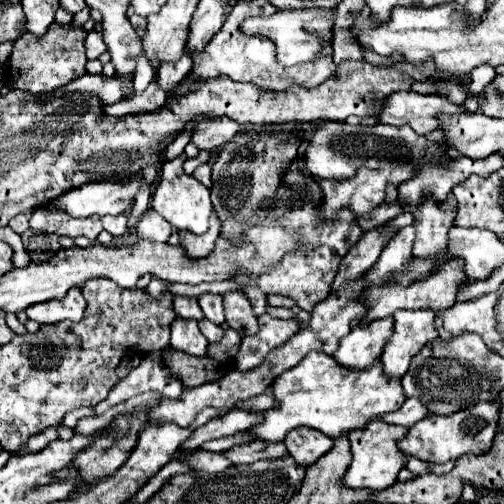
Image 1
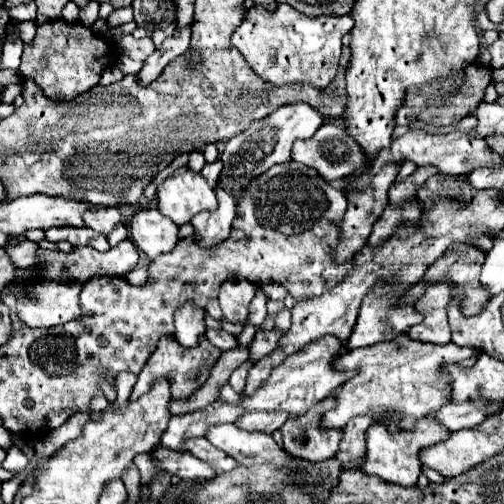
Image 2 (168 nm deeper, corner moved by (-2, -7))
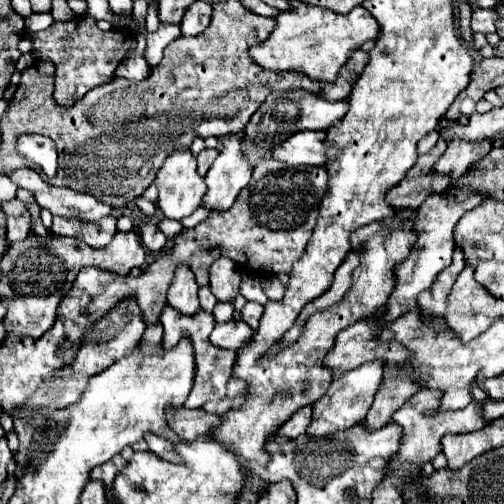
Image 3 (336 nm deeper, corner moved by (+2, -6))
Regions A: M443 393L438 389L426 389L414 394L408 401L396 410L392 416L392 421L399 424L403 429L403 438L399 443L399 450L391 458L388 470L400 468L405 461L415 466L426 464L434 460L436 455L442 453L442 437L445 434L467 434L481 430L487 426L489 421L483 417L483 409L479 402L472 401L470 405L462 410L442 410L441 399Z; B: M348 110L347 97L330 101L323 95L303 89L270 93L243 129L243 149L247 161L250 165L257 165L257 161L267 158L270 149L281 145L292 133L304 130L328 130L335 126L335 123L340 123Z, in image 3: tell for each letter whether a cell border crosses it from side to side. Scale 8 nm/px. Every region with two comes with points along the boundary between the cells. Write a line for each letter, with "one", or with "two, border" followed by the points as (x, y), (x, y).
A: one
B: one

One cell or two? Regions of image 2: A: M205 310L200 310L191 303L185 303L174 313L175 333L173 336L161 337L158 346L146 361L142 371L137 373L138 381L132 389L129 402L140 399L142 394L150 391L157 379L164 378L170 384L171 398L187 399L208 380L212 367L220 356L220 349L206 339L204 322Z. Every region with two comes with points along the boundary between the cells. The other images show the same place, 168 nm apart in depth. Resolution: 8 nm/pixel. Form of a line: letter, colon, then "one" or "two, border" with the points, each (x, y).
A: two, border (173, 335), (175, 340), (186, 348), (195, 347), (204, 336)

